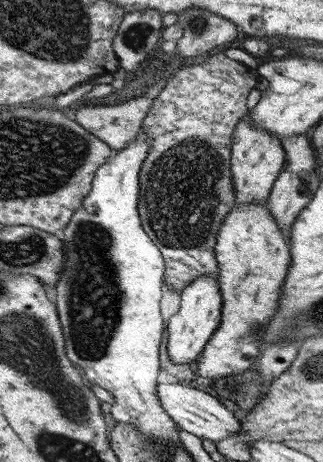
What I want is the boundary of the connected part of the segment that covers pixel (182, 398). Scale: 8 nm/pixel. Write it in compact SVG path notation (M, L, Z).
M176 382L156 384L156 393L158 393L160 405L176 421L178 427L193 433L201 439L206 438L218 443L220 440L224 440L226 436L236 436L236 432L240 432L240 428L242 428L241 421L238 421L224 404L212 394L203 390Z

